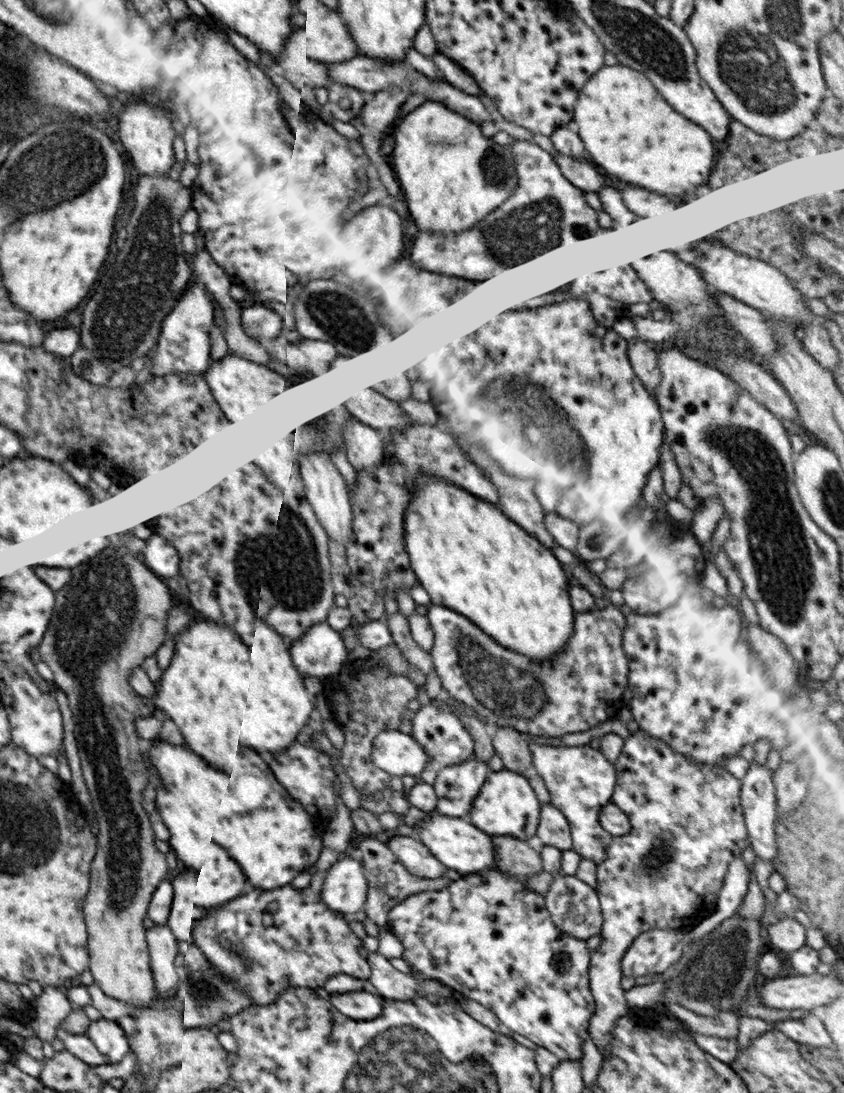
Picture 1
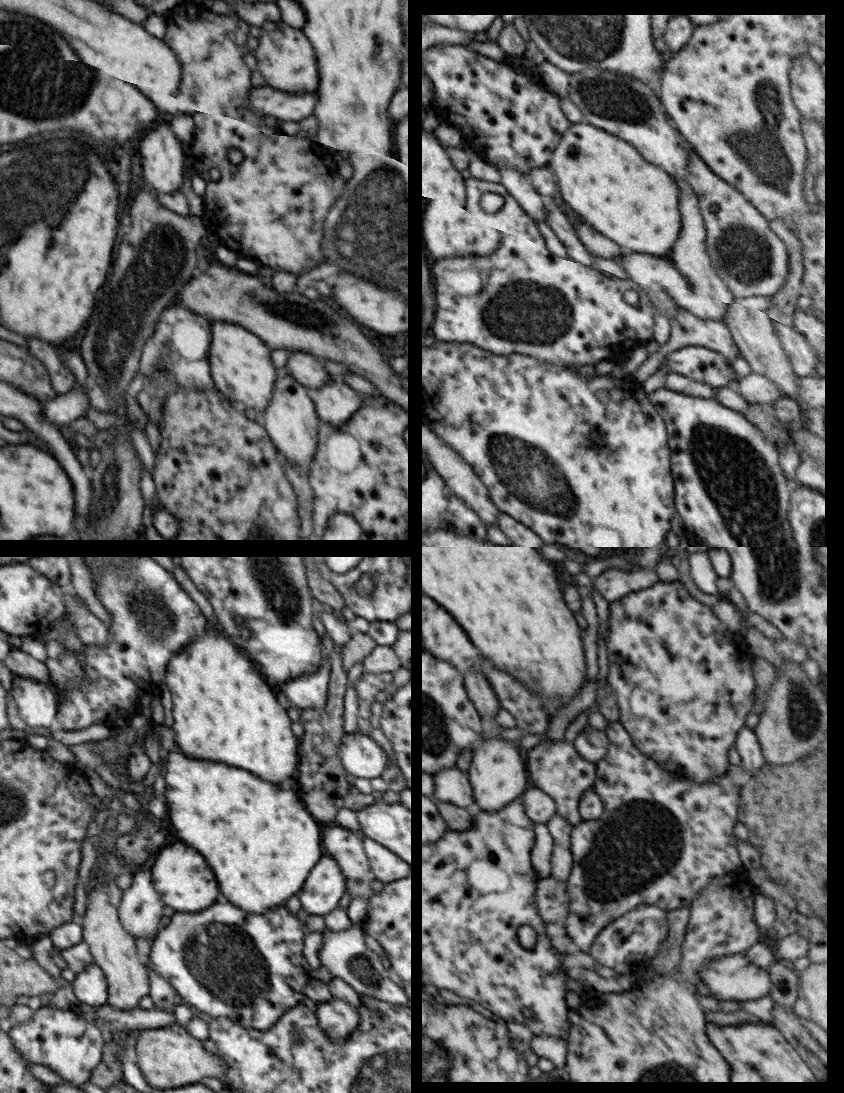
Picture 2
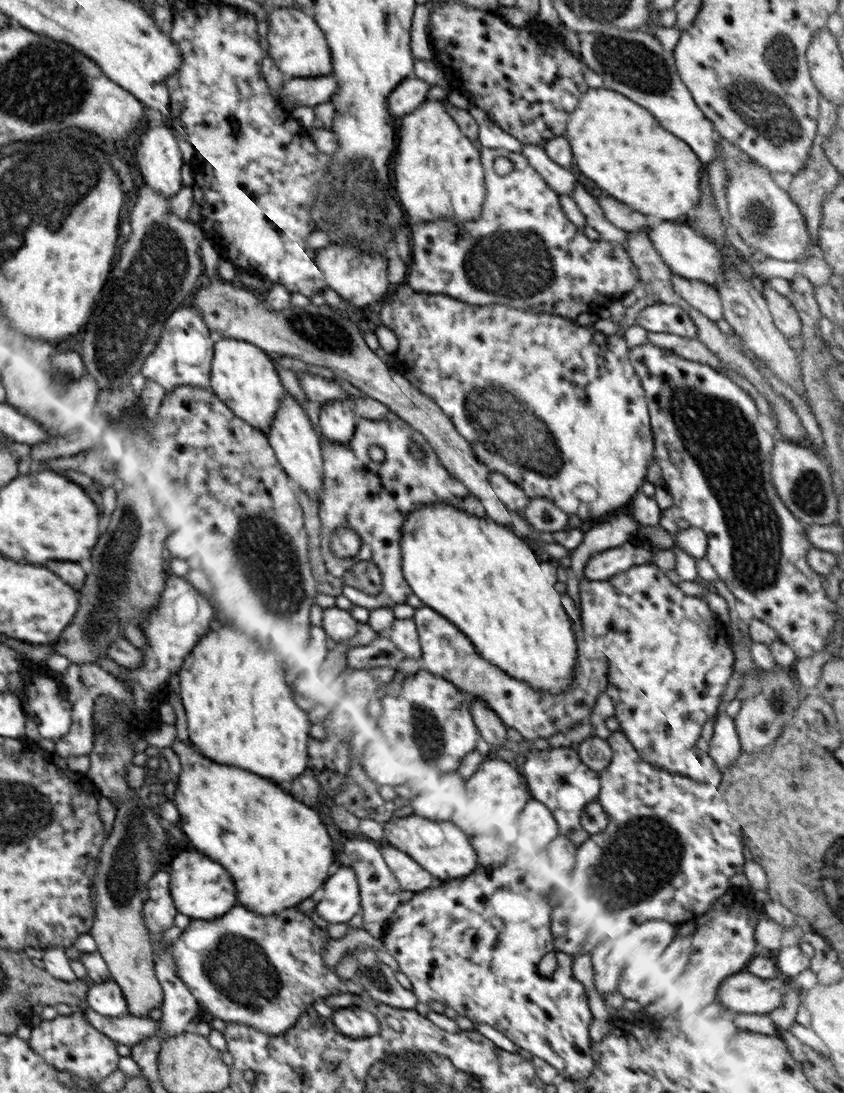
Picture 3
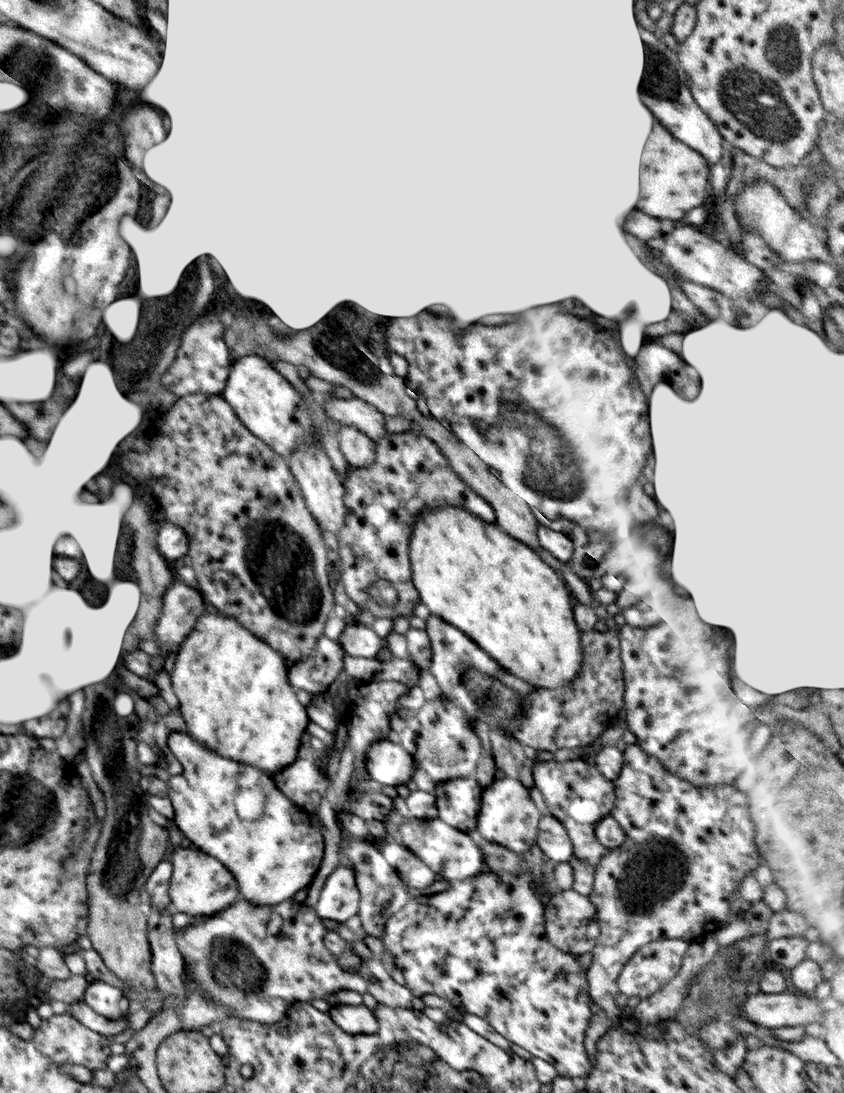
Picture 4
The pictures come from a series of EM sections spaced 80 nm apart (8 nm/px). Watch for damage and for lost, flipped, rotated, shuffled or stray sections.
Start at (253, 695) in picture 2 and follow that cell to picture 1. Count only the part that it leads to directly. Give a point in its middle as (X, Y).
(233, 709)

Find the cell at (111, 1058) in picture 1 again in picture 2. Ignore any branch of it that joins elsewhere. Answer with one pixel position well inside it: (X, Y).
(90, 985)

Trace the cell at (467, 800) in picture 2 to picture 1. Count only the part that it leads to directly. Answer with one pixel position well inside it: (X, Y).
(457, 786)

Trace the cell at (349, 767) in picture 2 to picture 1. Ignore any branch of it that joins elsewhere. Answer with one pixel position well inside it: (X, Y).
(398, 753)

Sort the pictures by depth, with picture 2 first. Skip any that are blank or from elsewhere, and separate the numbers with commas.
2, 3, 4, 1

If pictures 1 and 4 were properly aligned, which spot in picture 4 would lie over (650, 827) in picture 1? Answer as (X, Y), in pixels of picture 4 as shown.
(649, 839)

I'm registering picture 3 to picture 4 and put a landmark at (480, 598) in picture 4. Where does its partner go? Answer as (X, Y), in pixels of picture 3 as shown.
(465, 583)

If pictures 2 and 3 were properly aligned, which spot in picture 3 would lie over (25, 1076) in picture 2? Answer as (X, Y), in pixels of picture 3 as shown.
(41, 1086)

